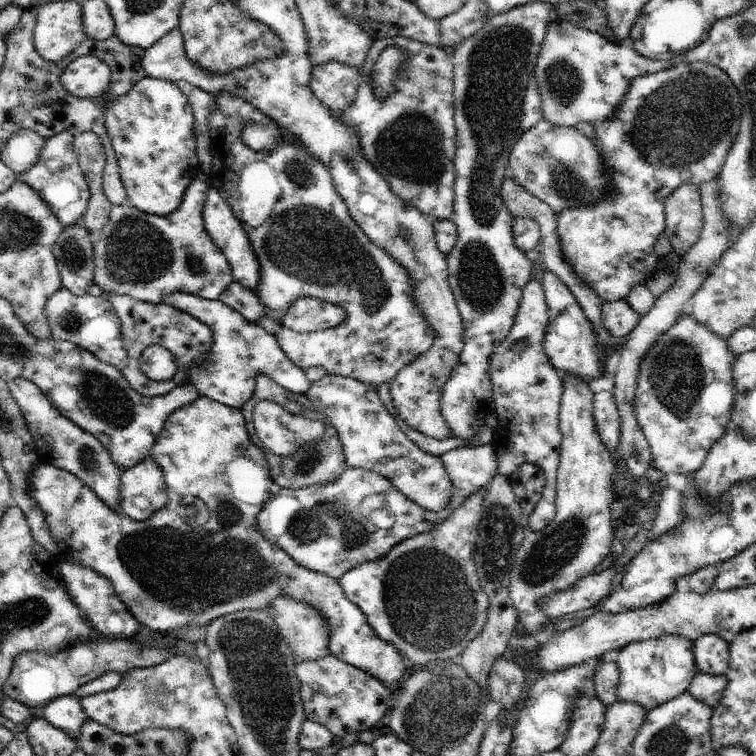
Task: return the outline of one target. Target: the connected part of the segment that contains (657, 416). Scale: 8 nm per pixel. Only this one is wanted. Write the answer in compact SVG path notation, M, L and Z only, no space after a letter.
M692 315L680 316L680 320L668 332L664 332L642 358L635 390L636 418L650 446L651 466L664 476L670 472L685 475L695 473L704 464L712 446L728 429L736 394L732 378L736 358L728 350L727 340L712 334Z

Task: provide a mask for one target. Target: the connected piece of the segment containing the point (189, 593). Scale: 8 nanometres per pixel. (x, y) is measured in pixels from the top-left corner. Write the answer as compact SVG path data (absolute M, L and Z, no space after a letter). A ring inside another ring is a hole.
M199 395L199 397L195 398L190 404L181 406L170 414L168 420L164 422L162 432L160 432L154 446L150 449L148 456L156 460L156 464L160 466L160 470L162 470L162 474L164 474L168 500L166 506L164 506L162 510L158 510L152 518L148 518L146 522L138 522L124 514L112 512L112 510L110 510L110 508L108 508L108 506L106 506L106 504L104 504L86 484L84 484L84 482L78 480L77 476L74 476L74 474L67 470L52 466L52 464L42 464L38 462L38 466L36 466L36 468L30 472L30 476L28 476L26 494L28 494L28 498L32 498L32 500L40 506L46 524L48 524L48 530L50 530L50 534L52 534L52 538L54 538L54 542L57 544L56 548L58 548L59 559L65 557L68 562L80 564L80 566L84 566L84 568L92 568L94 572L106 576L106 578L112 582L112 588L114 588L116 596L122 599L124 606L128 608L130 614L132 614L138 622L141 622L144 628L148 628L154 632L167 632L173 629L184 628L184 626L190 626L190 628L196 628L196 626L198 626L198 628L200 628L200 626L204 626L204 624L209 625L212 620L216 620L216 618L228 613L250 609L270 611L270 602L272 602L276 596L282 596L282 594L284 594L284 596L290 596L290 598L294 598L294 600L298 600L298 602L310 604L312 608L316 608L316 610L326 618L326 624L328 624L328 630L330 630L330 644L328 644L328 648L332 655L336 656L338 660L346 661L348 664L360 670L365 670L370 676L378 678L380 682L394 687L397 681L400 680L400 678L406 677L411 669L405 656L398 648L396 648L394 644L382 640L374 632L374 629L368 624L364 613L358 606L352 604L352 602L346 598L340 583L336 579L327 574L314 572L309 568L304 568L304 566L296 564L284 550L280 550L276 544L270 544L270 542L258 532L258 528L256 528L257 515L262 510L264 504L268 502L268 499L279 490L279 486L272 480L272 476L270 476L268 462L262 451L261 448L250 441L250 436L248 436L248 432L246 431L246 422L244 421L244 415L241 409L232 408L232 406L226 406L211 398ZM204 508L208 510L208 521L205 524L197 526L194 522L196 520L195 513Z

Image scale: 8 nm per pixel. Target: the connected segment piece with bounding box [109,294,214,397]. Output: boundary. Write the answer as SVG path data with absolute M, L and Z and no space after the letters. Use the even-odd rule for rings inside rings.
M112 294L109 301L121 322L122 342L124 342L124 348L130 358L126 368L121 371L128 384L140 394L150 397L168 394L176 386L185 386L190 382L190 368L198 368L198 365L194 364L195 362L199 360L200 366L205 364L206 358L212 350L212 344L214 344L213 334L206 324L190 316L188 312L182 312L182 310L165 303L140 302L140 300L134 300L130 296L118 296L118 294ZM152 345L165 346L174 355L178 368L174 380L154 382L154 380L148 380L146 374L140 370L140 364L137 363L137 360L140 358L140 354L146 350L146 347Z

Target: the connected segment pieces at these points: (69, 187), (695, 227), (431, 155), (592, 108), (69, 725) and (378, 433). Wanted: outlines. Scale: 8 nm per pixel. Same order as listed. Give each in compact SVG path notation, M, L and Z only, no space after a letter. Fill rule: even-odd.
M63 130L60 134L51 136L41 150L38 162L30 170L17 176L18 181L24 182L34 192L38 192L38 196L56 214L63 227L77 224L78 218L82 216L82 212L85 212L90 198L88 183L77 161L74 139L75 135L70 130Z
M682 184L665 198L664 234L673 246L673 254L682 258L698 242L704 215L699 185Z
M383 36L374 40L361 67L362 82L356 90L354 102L336 115L342 124L358 132L362 156L390 184L394 194L431 219L444 220L453 213L455 198L454 66L451 56L440 46L428 46L428 54L432 54L428 68L420 64L416 66L413 55L418 54L422 46L422 42L406 36ZM389 46L400 46L411 57L402 66L400 90L386 100L378 100L370 90L372 66Z
M562 18L550 22L535 60L534 72L541 98L542 116L544 120L556 126L572 128L581 122L596 124L612 118L634 80L645 74L668 70L679 63L677 58L669 62L646 58L638 54L630 44L614 44L597 32L582 29L572 23L573 25Z
M76 695L57 698L43 707L43 709L44 718L52 726L64 730L74 740L80 738L80 728L86 722L87 716Z
M327 373L312 383L306 396L338 432L348 467L377 472L424 510L444 510L452 498L453 474L446 470L441 457L418 448L398 428L394 416L384 408L378 389L354 378Z

